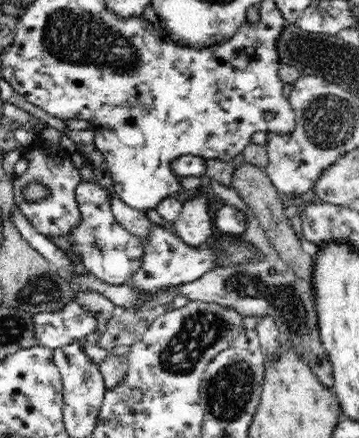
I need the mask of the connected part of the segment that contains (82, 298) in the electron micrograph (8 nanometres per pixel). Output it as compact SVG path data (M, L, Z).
M75 292L74 298L83 309L87 309L89 313L95 315L97 321L95 332L87 334L84 344L97 345L99 336L105 331L106 324L112 317L114 308L116 307L108 298L105 298L98 292Z

